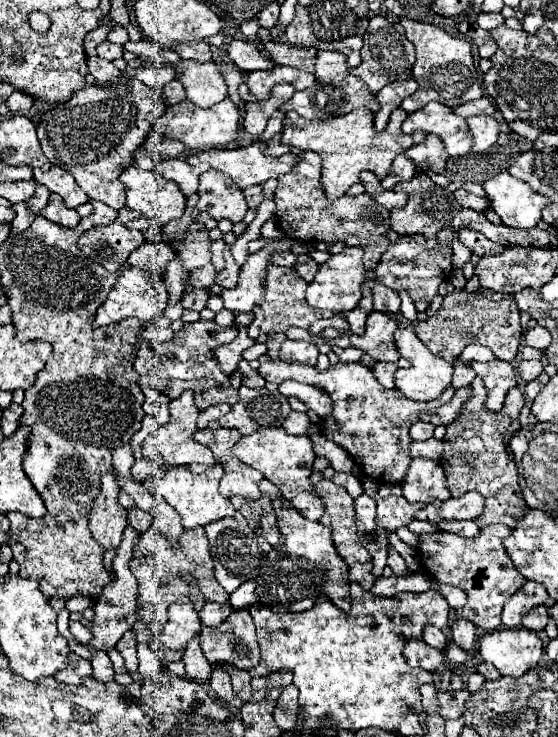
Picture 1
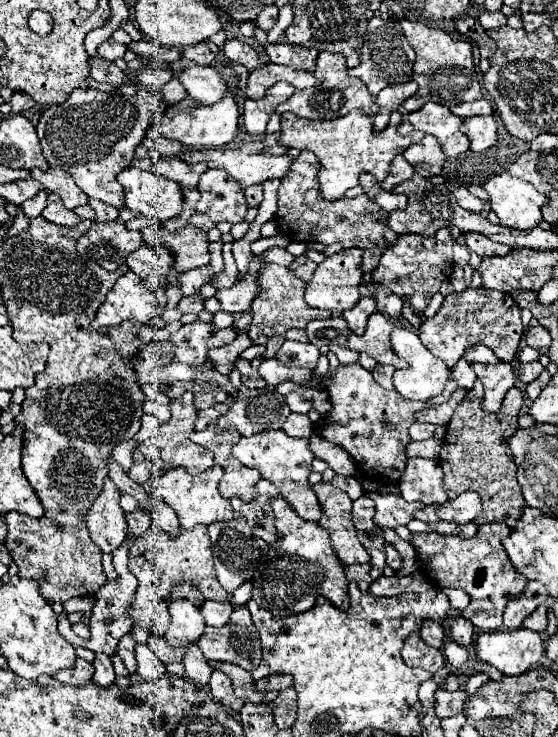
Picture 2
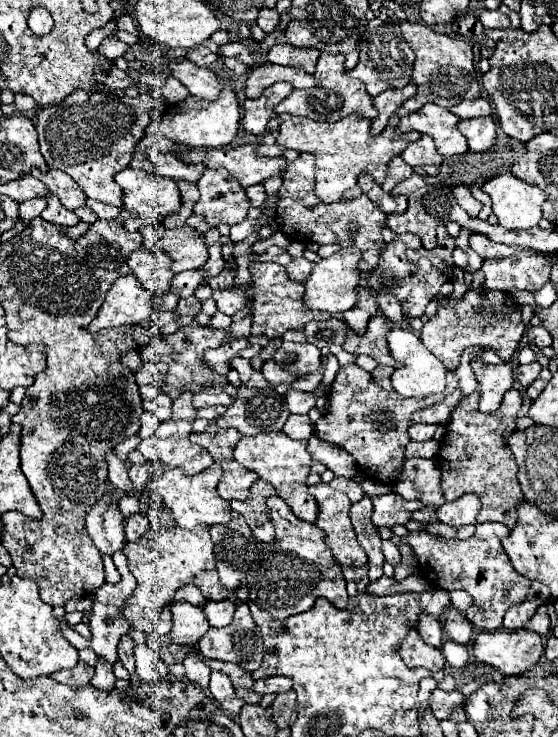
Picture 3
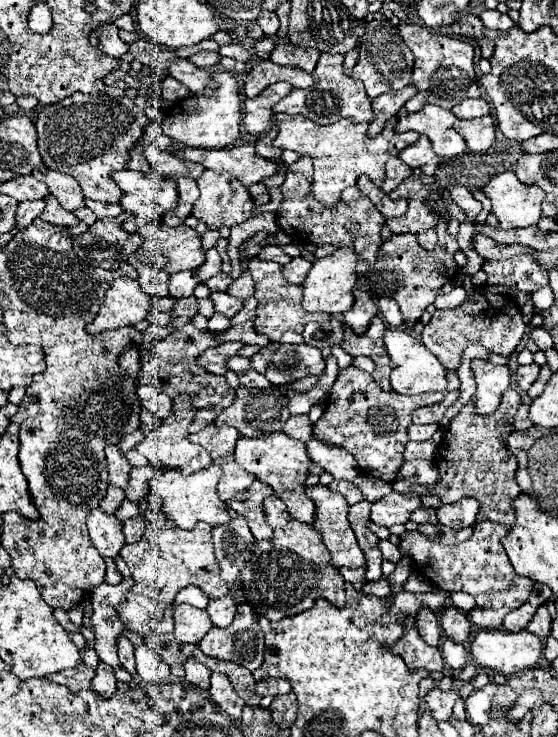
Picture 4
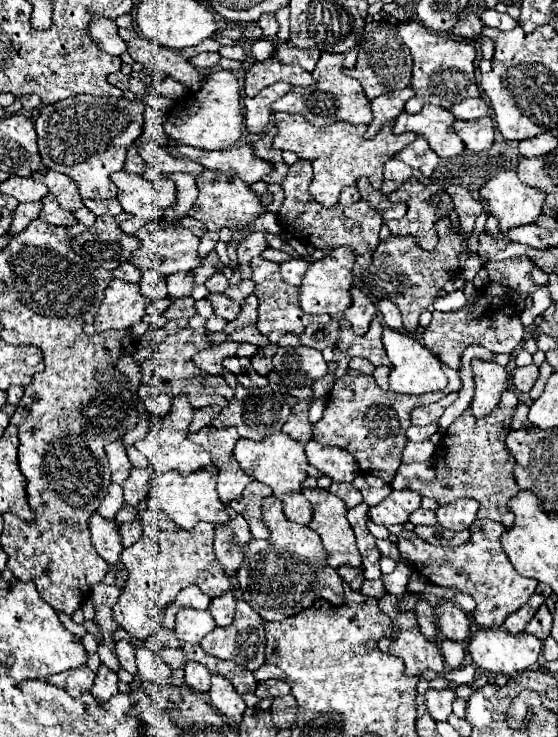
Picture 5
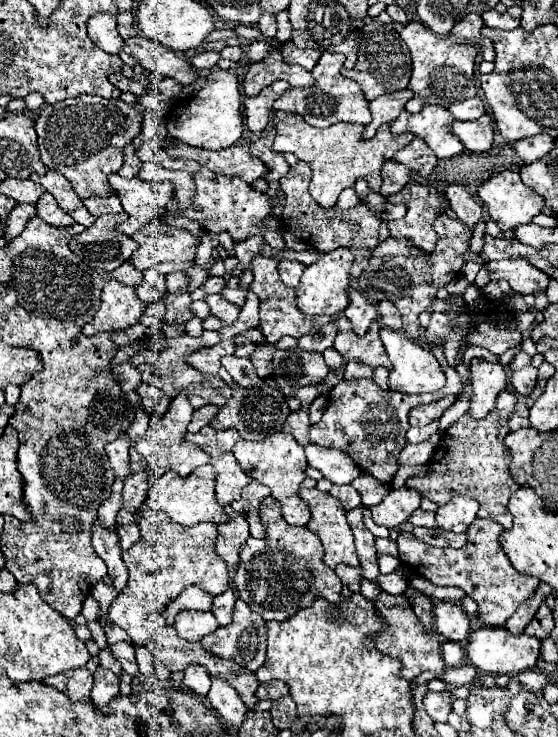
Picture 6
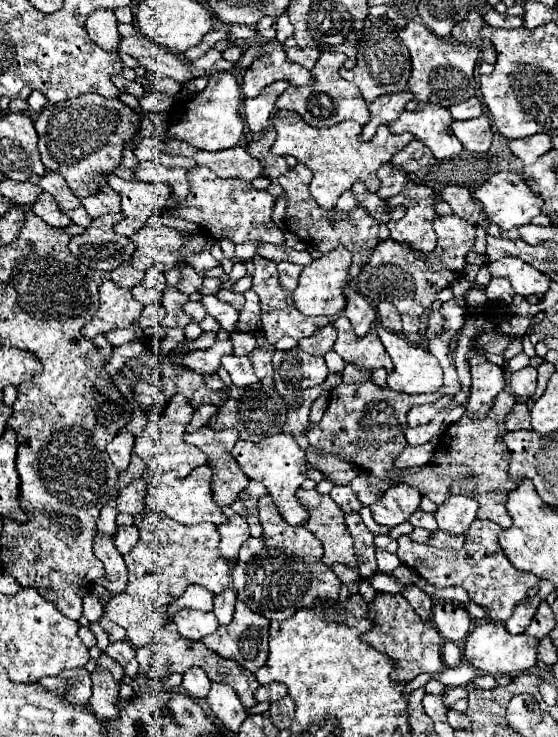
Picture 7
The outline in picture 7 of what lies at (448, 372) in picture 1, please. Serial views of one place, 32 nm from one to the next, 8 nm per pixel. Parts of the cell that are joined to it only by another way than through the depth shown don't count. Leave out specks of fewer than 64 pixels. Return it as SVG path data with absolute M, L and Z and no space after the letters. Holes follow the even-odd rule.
M378 326L378 336L394 362L394 372L388 374L390 390L422 394L442 386L442 368L428 350L408 344L404 336L388 332L384 326Z

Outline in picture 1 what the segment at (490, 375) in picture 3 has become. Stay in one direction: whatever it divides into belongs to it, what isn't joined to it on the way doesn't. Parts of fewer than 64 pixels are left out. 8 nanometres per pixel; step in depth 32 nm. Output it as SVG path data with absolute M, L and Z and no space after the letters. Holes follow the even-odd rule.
M494 360L494 362L472 362L470 364L474 368L474 372L484 380L486 386L486 408L492 412L500 412L502 404L504 404L504 396L506 392L516 386L516 374L514 368L508 362L502 360Z

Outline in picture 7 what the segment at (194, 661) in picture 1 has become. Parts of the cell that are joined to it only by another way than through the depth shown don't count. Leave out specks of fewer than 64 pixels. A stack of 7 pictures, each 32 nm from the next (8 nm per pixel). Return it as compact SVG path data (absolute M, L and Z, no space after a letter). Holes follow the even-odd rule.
M190 668L182 678L182 688L192 698L206 698L206 694L210 692L210 680L202 668Z

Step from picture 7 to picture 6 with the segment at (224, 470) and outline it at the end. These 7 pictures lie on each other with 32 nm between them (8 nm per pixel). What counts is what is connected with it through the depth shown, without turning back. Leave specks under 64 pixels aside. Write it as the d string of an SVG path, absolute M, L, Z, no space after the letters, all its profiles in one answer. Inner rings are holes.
M204 426L196 434L184 436L188 442L194 442L198 448L202 448L216 470L216 500L226 506L240 498L240 492L244 486L250 484L250 478L242 472L242 468L236 464L236 458L232 456L232 446L240 440L240 434L236 430L214 430L212 426Z

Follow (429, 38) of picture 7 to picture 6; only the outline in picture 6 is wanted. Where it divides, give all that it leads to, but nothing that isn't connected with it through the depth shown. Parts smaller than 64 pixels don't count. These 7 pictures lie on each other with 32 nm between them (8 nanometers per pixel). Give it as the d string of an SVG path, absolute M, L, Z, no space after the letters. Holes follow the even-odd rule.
M420 22L406 24L400 30L400 38L404 40L412 56L412 78L408 82L408 88L414 92L414 98L406 104L408 112L418 112L424 104L438 104L448 108L450 104L476 96L474 64L478 50L474 46L452 42L446 36L436 36Z

